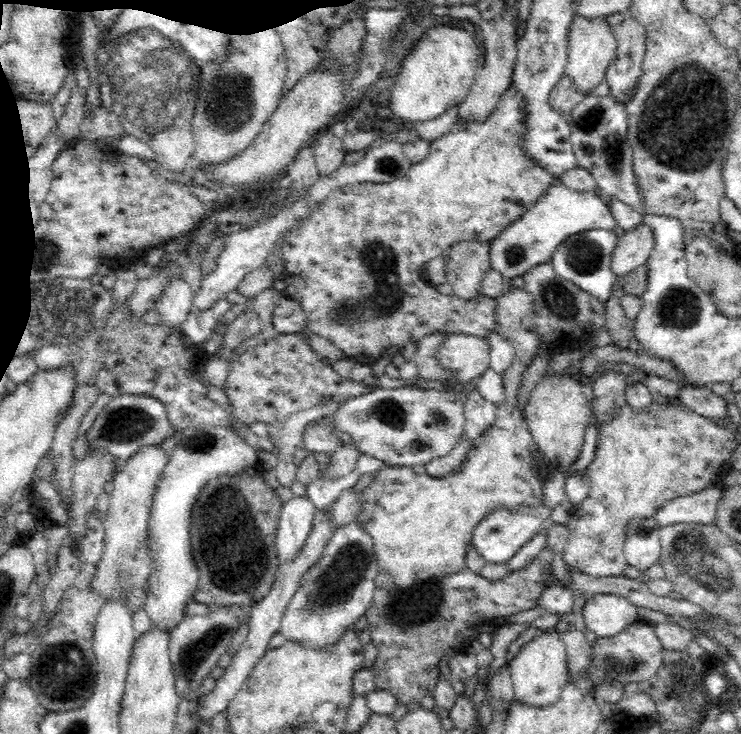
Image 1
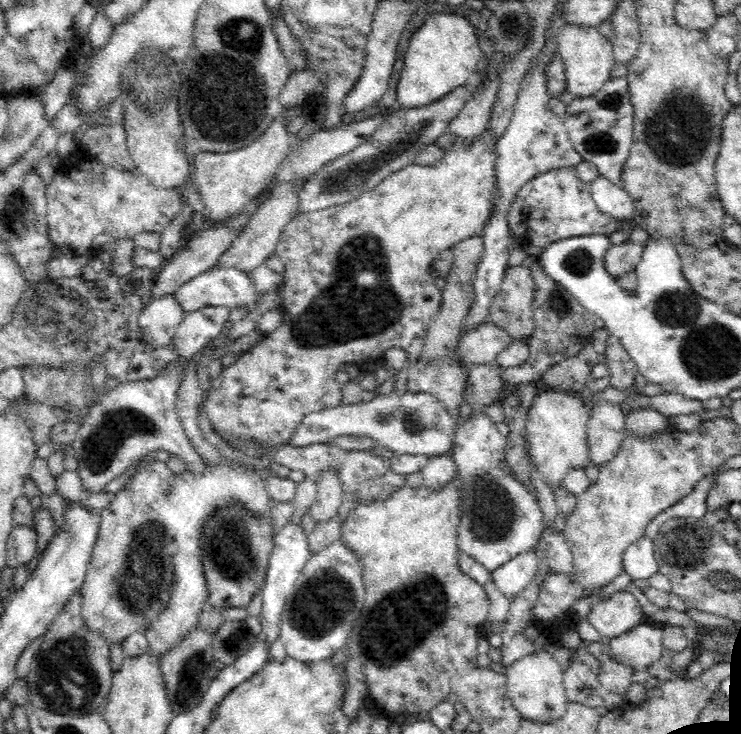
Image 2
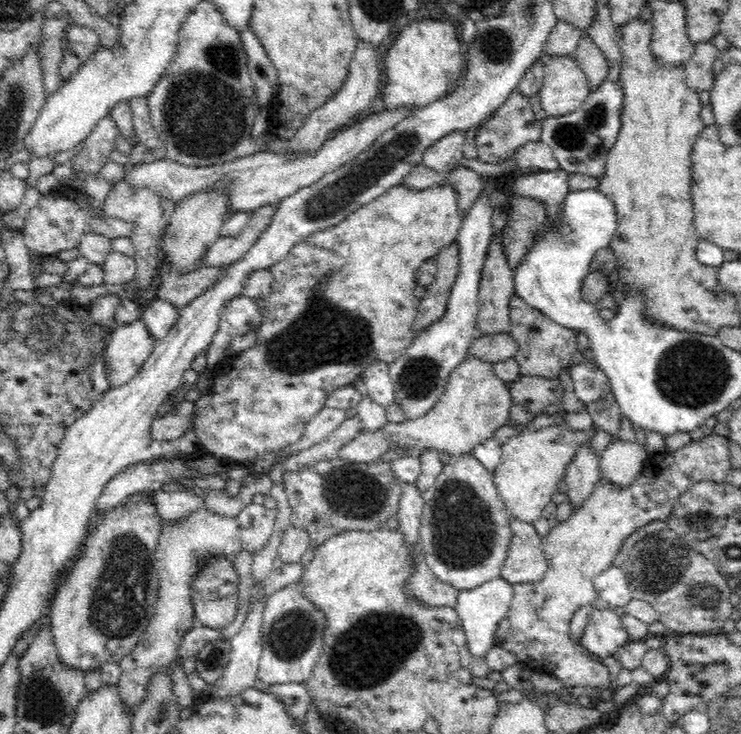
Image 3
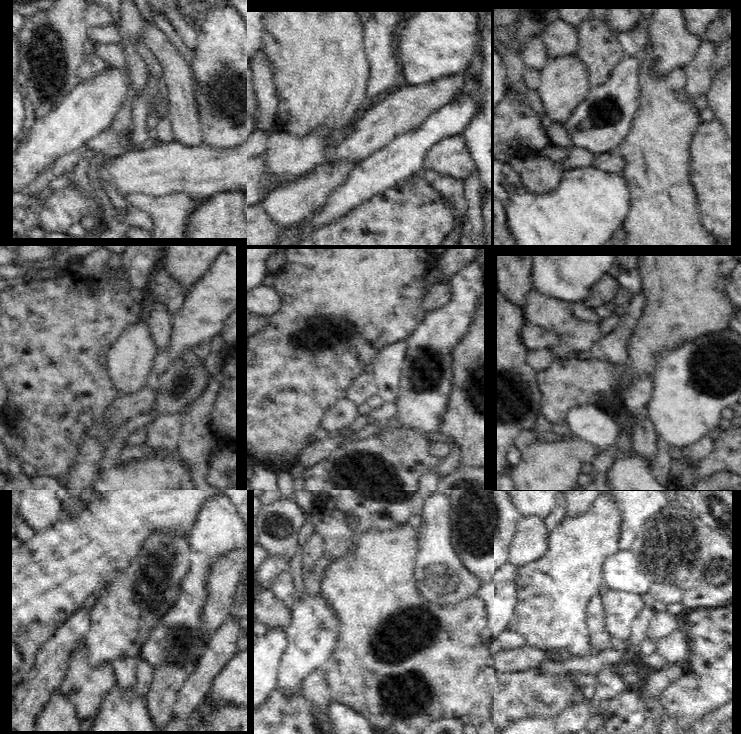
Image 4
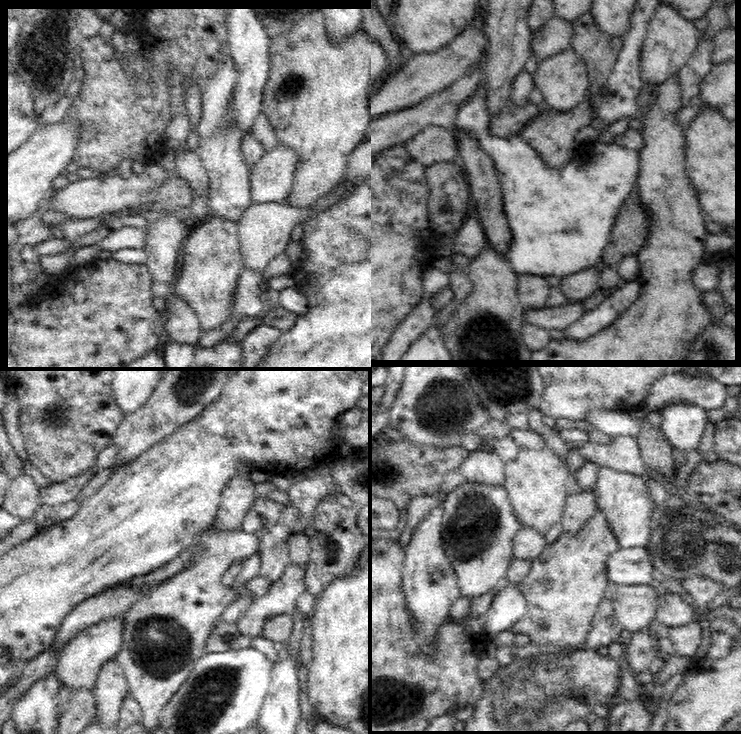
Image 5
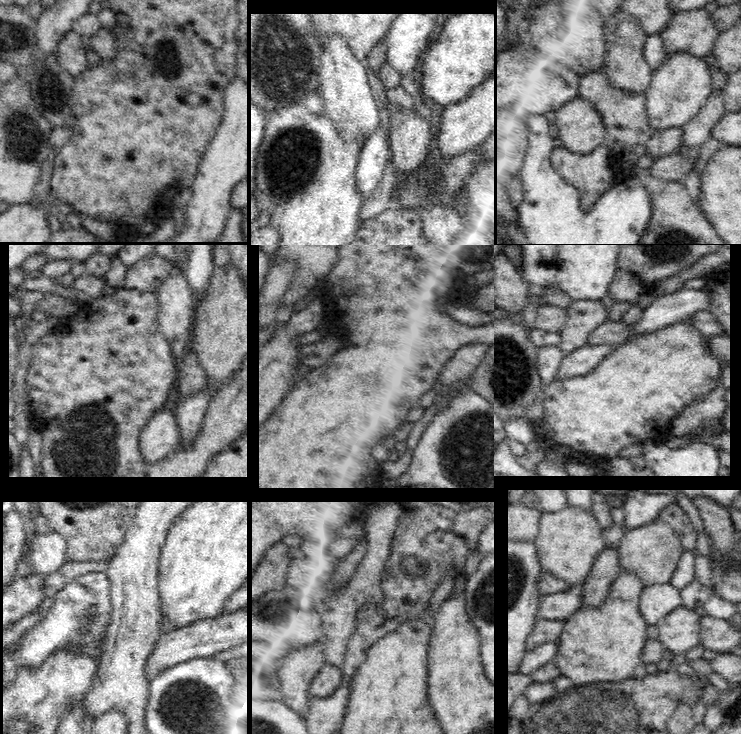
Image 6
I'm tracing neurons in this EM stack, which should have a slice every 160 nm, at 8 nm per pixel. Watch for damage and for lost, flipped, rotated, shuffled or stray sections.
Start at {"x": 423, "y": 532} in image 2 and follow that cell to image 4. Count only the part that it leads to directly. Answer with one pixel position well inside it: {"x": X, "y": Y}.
{"x": 403, "y": 662}

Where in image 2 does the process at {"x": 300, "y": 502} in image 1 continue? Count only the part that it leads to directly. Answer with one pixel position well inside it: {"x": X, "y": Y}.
{"x": 291, "y": 551}

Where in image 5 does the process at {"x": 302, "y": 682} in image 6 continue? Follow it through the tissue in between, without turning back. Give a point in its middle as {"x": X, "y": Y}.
{"x": 281, "y": 597}

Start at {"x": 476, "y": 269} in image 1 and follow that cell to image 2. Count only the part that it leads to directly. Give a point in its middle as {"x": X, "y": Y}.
{"x": 437, "y": 374}

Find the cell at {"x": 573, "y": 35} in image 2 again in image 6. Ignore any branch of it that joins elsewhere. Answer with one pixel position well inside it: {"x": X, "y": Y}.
{"x": 580, "y": 126}

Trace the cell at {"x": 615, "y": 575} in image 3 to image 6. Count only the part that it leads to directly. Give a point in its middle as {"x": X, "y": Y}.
{"x": 656, "y": 601}

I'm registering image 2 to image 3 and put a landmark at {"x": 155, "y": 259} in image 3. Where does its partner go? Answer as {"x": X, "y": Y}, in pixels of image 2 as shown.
{"x": 175, "y": 243}

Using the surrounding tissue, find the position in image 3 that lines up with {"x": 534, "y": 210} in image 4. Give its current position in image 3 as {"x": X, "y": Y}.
{"x": 526, "y": 221}

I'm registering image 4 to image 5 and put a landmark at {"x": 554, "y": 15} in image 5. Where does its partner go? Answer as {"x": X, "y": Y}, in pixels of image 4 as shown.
{"x": 549, "y": 30}

